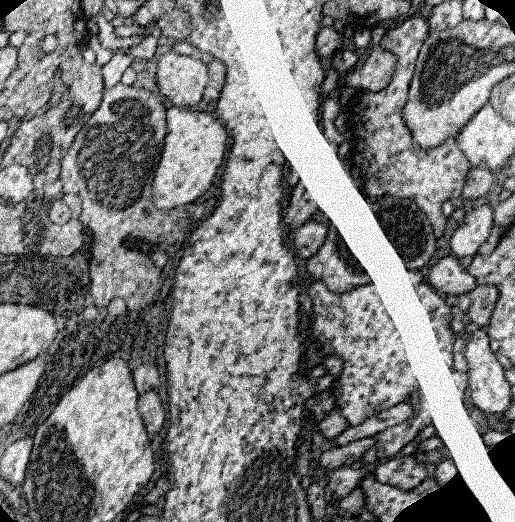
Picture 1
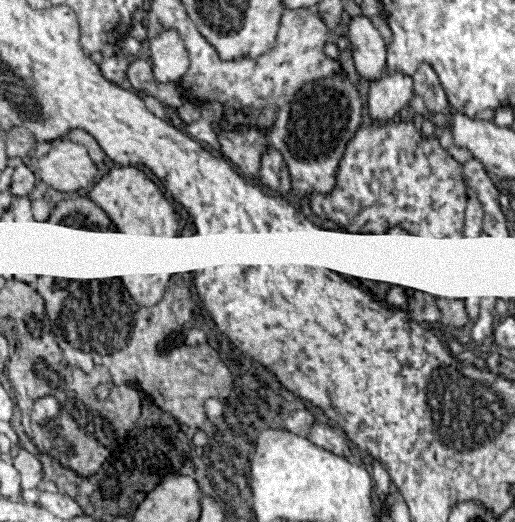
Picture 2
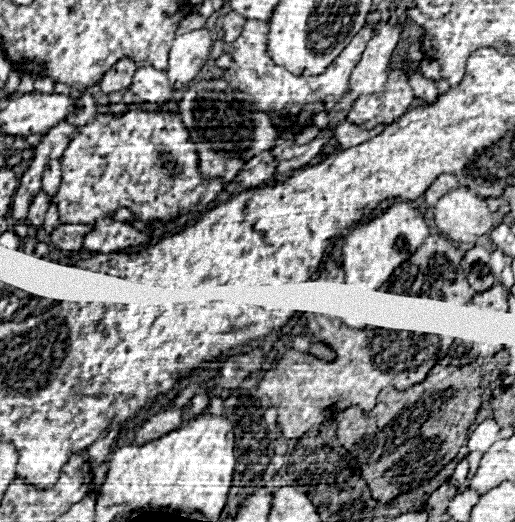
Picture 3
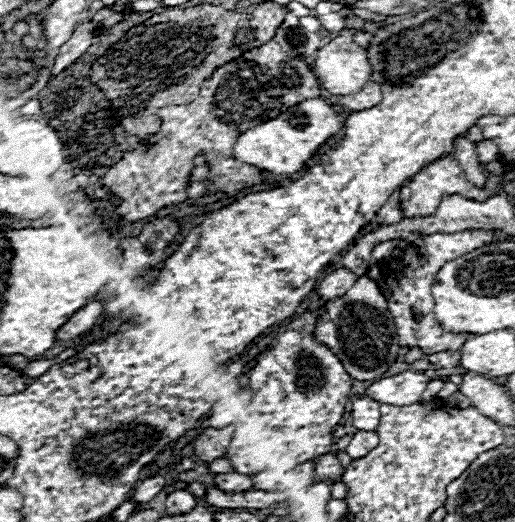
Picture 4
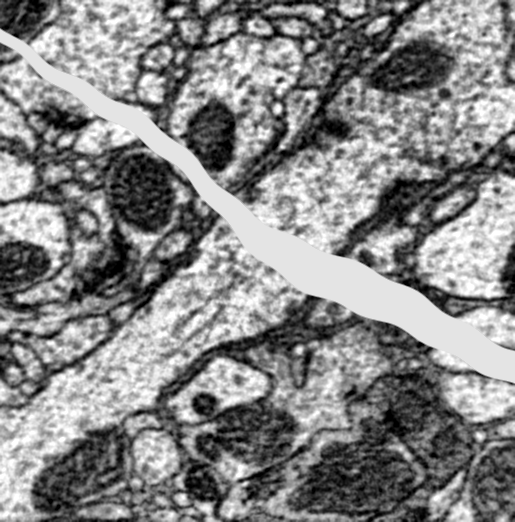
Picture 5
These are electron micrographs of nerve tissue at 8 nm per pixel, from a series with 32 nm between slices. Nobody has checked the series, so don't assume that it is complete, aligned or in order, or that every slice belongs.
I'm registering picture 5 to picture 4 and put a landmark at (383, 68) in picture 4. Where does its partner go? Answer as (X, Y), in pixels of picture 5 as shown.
(118, 451)

